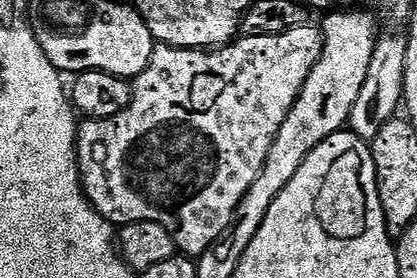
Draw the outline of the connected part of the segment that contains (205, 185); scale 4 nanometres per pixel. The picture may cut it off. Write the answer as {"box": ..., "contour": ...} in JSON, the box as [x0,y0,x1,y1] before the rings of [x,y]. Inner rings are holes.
{"box":[77,26,324,258],"contour":[[[306,26],[278,36],[245,34],[234,39],[233,43],[216,50],[173,48],[169,44],[154,47],[147,70],[143,70],[143,74],[139,74],[132,81],[133,101],[111,118],[106,120],[86,119],[78,127],[77,165],[81,167],[81,186],[85,190],[85,196],[89,199],[89,203],[93,205],[93,209],[114,226],[124,226],[135,222],[159,222],[159,226],[163,226],[171,234],[180,255],[190,258],[203,255],[223,234],[223,230],[229,228],[229,223],[233,221],[233,215],[239,202],[243,202],[243,194],[247,194],[247,190],[251,190],[251,182],[255,182],[255,178],[259,178],[259,174],[267,162],[271,142],[275,142],[275,134],[279,134],[279,126],[283,126],[283,118],[287,118],[287,114],[291,114],[291,106],[295,106],[295,98],[299,98],[299,94],[303,90],[303,82],[307,82],[306,74],[309,73],[311,65],[319,62],[324,41],[320,27]],[[303,40],[311,40],[311,53],[302,45]]]}

